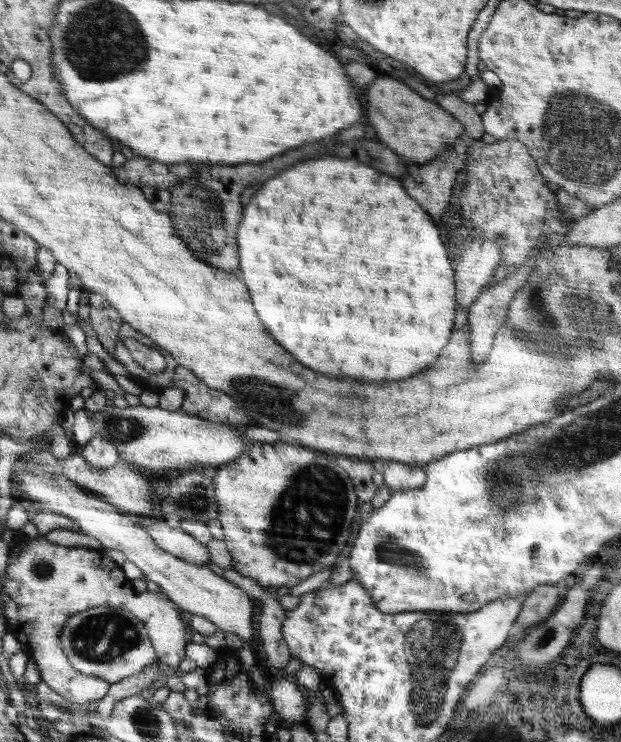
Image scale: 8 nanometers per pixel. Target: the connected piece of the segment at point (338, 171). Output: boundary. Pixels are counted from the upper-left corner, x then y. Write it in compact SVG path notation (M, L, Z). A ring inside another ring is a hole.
M326 156L296 164L286 172L270 178L244 208L244 216L238 228L238 252L240 252L242 280L248 286L248 292L252 296L260 320L264 322L264 326L280 346L284 346L290 354L294 354L298 362L302 362L304 366L316 372L322 372L326 376L340 376L340 378L350 376L374 382L404 380L424 370L428 364L432 364L442 352L442 348L448 344L454 322L454 308L457 306L454 302L455 270L450 266L438 228L434 226L432 218L420 208L420 204L404 192L404 186L398 180L380 174L366 164L360 164L358 160L342 160Z

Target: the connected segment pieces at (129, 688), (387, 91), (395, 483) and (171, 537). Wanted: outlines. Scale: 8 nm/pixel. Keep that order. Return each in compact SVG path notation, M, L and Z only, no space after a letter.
M156 660L151 665L144 667L139 673L108 686L106 696L96 701L98 709L95 711L104 721L107 721L116 702L129 696L138 695L142 690L148 690L161 674L172 675L174 672L173 667L168 667L166 663Z
M378 78L368 89L366 118L376 130L382 144L400 155L406 163L426 164L438 155L454 149L456 138L464 131L462 125L449 112L429 99L423 98L394 78Z
M387 461L384 466L384 485L390 492L420 488L426 482L427 466Z
M163 520L160 524L149 525L146 530L160 550L186 562L202 567L208 566L210 561L208 547L183 532L180 527L170 527Z

